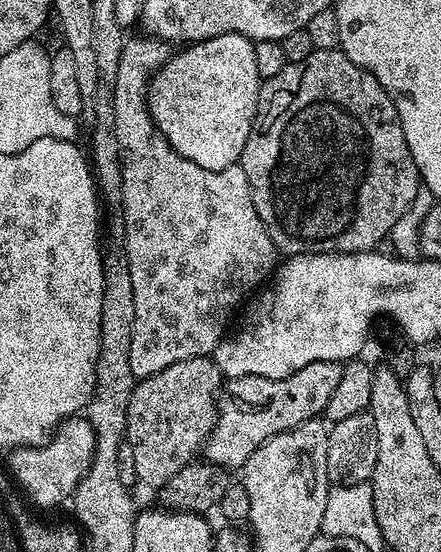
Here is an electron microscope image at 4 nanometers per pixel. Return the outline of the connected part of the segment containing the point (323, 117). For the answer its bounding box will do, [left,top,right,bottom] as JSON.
[240,48,420,257]

